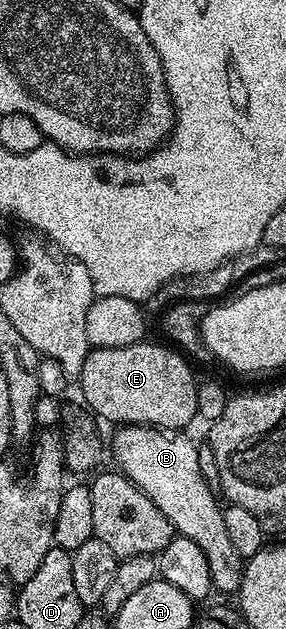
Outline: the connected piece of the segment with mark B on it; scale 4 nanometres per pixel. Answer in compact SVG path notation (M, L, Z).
M125 425L115 432L112 453L120 464L117 465L119 472L143 489L179 536L194 539L194 543L202 547L202 555L206 555L210 567L213 590L217 594L239 594L245 558L238 555L226 531L224 509L216 502L217 494L204 481L198 445L187 437L187 432L154 429L150 425Z

